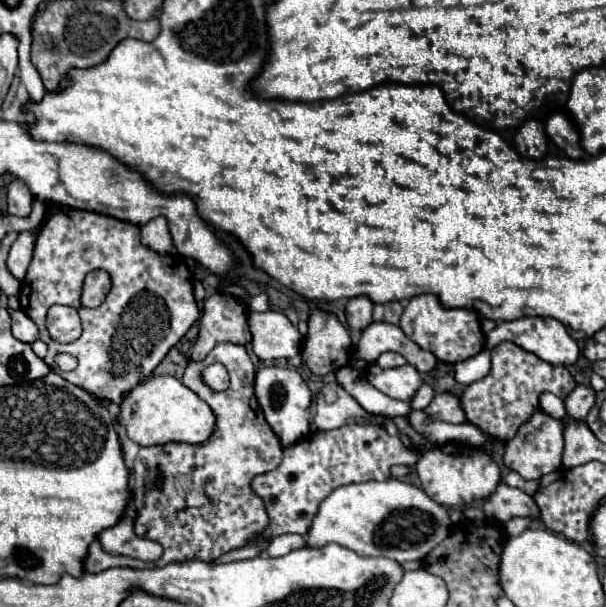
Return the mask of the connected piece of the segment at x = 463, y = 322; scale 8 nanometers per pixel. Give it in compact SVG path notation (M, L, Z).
M421 294L407 302L405 312L401 316L401 330L407 338L411 338L415 344L419 344L423 350L429 350L437 356L437 360L455 364L463 362L475 354L479 354L485 348L485 336L479 326L479 316L475 312L455 308L445 310L437 296L433 294Z

